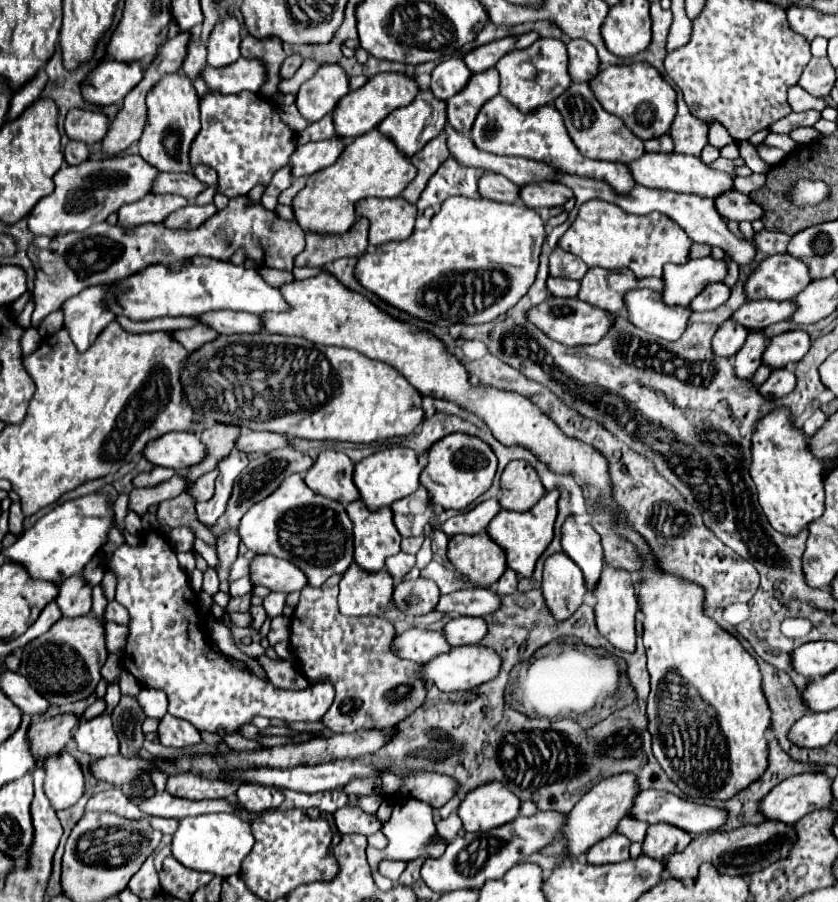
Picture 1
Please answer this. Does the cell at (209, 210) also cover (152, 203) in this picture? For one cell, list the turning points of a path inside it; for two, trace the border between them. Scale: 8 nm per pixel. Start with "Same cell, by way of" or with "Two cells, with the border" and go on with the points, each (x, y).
Two cells, with the border (164, 223), (164, 221), (173, 212), (176, 212), (177, 210), (179, 210), (179, 208), (184, 208), (185, 206), (188, 206), (189, 202)

